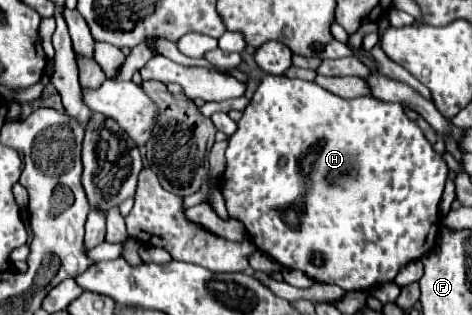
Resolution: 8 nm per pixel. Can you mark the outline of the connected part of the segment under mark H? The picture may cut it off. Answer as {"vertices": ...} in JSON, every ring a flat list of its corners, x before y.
{"vertices":[[266,75,260,81,248,107,244,109,242,119,238,121,236,133,230,137,226,159,228,159,228,165,222,175,220,191,226,201,228,215,244,225,248,239,256,245,256,249,270,255,282,267,298,269,318,283,334,283,334,285,342,287,344,291,354,291,354,289,368,291,378,283,394,281,394,277,398,275,398,271,404,265,426,255,436,243,438,215,440,215,438,205,440,205,440,197,442,197,444,183,448,177,448,167,446,167,446,161,442,159,442,155,438,155,432,149,432,145,428,143,428,139,420,131,420,127,414,121,410,121,406,117,404,109,396,103,376,101,374,97,340,99,338,95,332,95,330,91,326,91,320,85,310,83,310,81,290,79,286,75,280,75,280,77]]}

